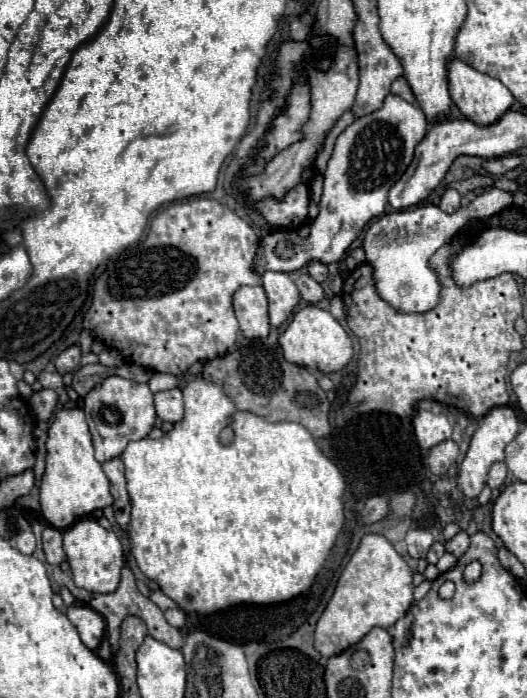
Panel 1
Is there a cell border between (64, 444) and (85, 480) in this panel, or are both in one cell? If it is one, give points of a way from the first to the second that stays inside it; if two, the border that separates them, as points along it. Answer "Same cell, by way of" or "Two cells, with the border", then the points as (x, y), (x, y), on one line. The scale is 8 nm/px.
Same cell, by way of (83, 478)

